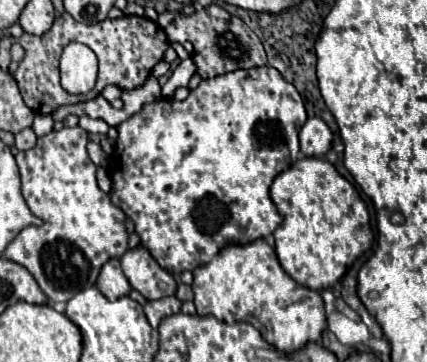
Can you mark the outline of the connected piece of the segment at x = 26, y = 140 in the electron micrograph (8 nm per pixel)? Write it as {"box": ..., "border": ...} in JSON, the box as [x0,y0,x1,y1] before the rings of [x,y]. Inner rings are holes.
{"box":[16,127,36,151],"border":[[[26,127],[26,129],[22,129],[22,131],[16,135],[16,147],[18,147],[18,151],[32,149],[34,145],[36,145],[36,135],[34,135],[32,127]]]}

